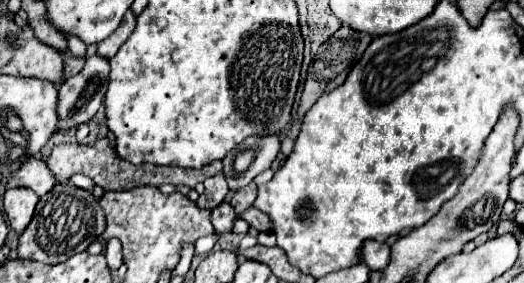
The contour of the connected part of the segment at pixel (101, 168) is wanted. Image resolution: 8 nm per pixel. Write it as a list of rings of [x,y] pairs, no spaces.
[[[99,138],[95,144],[59,144],[53,148],[47,160],[47,166],[51,168],[51,172],[59,182],[65,182],[75,172],[79,172],[79,174],[87,174],[103,190],[131,190],[135,186],[161,186],[167,182],[195,188],[197,182],[207,178],[203,170],[191,170],[191,168],[179,168],[179,166],[133,166],[131,162],[125,162],[123,158],[119,158],[109,138]]]

